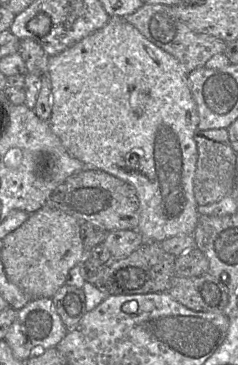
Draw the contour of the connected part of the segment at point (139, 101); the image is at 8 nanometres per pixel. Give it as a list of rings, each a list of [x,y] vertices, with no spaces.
[[[110,17],[109,21],[97,31],[89,34],[64,51],[49,56],[47,73],[51,80],[51,116],[48,120],[52,132],[58,137],[65,150],[74,158],[83,162],[87,168],[95,168],[107,172],[131,184],[139,200],[139,221],[136,230],[143,236],[145,242],[160,243],[166,238],[176,235],[193,235],[198,212],[198,204],[193,193],[193,181],[198,158],[194,140],[198,130],[199,116],[197,105],[188,86],[188,73],[171,54],[145,38],[124,17]]]

